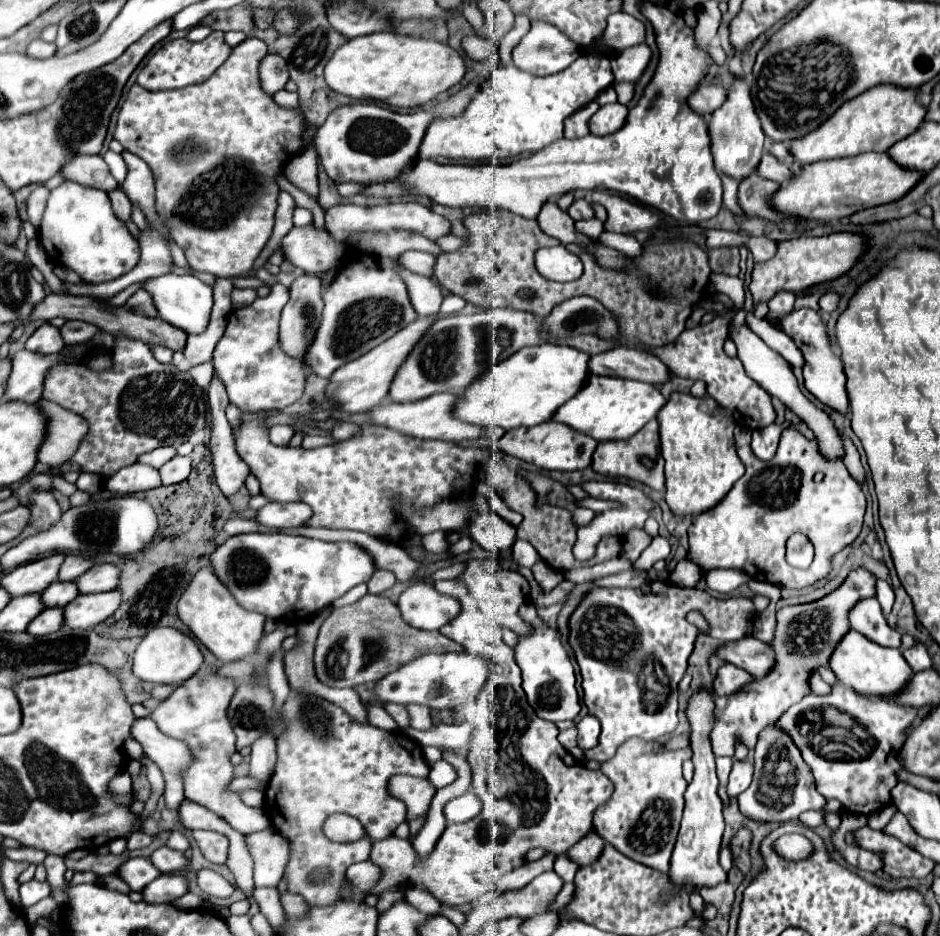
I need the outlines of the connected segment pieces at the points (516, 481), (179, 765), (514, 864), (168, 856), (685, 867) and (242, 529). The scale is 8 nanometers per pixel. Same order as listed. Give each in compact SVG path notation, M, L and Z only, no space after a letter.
M491 461L487 465L487 471L485 471L485 477L483 481L491 487L491 491L495 491L513 511L519 511L525 519L523 519L523 525L517 527L517 537L519 539L525 539L529 541L537 553L543 557L543 561L547 565L551 565L553 569L559 569L559 571L569 571L569 569L575 569L575 567L593 567L597 563L603 563L603 561L609 561L609 559L615 559L619 557L619 539L617 535L607 535L599 541L599 549L595 553L593 559L581 563L573 557L571 553L571 547L575 543L575 533L577 533L577 525L573 523L573 513L567 511L565 507L557 507L557 505L549 505L549 503L541 503L539 501L539 495L535 493L535 489L531 487L531 483L521 475L517 473L515 469L507 467L507 465L501 465L497 461Z
M151 717L135 719L131 733L133 739L143 745L147 757L157 763L163 773L167 807L177 809L183 801L181 773L191 765L191 749L187 743L163 735Z
M505 643L497 645L499 647L493 649L491 657L495 663L491 679L487 681L485 689L481 691L475 703L475 729L471 735L471 747L467 755L467 761L473 771L471 787L475 795L483 801L483 811L467 823L447 825L433 851L425 857L419 857L409 841L399 839L395 835L377 841L369 857L369 861L381 869L381 879L371 889L373 895L381 895L383 891L393 887L421 885L443 905L455 907L471 903L485 891L493 889L495 881L503 873L525 865L525 857L531 849L542 847L556 854L565 853L571 845L575 845L579 839L593 831L593 815L597 807L611 799L611 781L601 771L587 769L569 751L565 751L557 741L557 725L539 719L535 711L531 711L531 705L527 703L527 697L521 689L521 671L513 659L513 649Z
M167 845L155 849L151 853L151 861L155 863L155 867L161 871L161 873L181 873L187 869L189 865L189 859L185 857L183 851L177 851L177 849L171 849Z
M697 693L689 699L687 717L691 721L691 747L693 747L693 765L695 765L695 777L689 783L685 791L685 809L681 819L679 837L675 843L675 851L671 857L671 869L669 875L675 885L685 883L685 889L691 891L693 887L711 887L727 879L725 871L719 865L719 847L721 847L721 835L723 835L723 803L719 799L717 787L719 779L715 775L715 759L709 743L709 731L711 731L711 717L713 717L713 697L709 693Z
M229 519L223 527L223 531L227 535L237 535L237 533L249 533L249 531L273 531L273 529L265 529L255 521L245 521L245 519Z

